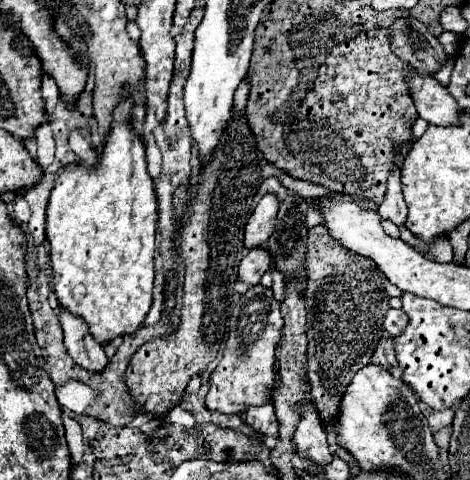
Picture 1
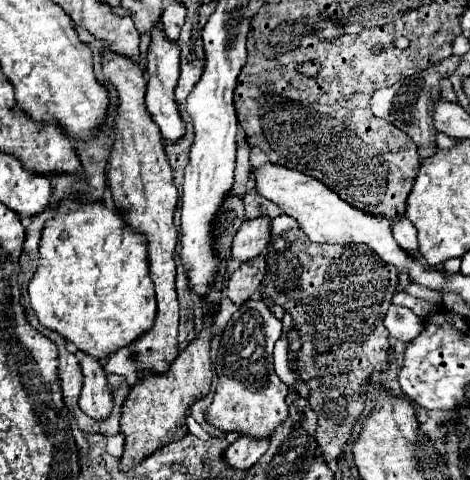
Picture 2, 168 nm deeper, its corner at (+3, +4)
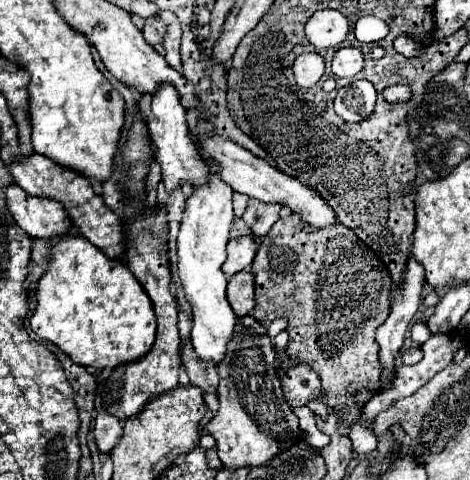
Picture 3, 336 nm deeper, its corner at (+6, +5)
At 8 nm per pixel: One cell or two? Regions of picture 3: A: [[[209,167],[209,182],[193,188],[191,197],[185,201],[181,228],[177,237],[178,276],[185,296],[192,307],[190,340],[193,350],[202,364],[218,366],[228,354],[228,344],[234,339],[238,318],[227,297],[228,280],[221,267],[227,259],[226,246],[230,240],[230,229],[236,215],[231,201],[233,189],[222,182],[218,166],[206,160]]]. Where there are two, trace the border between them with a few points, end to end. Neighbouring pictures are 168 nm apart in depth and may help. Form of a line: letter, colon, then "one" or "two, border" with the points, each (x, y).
A: one

